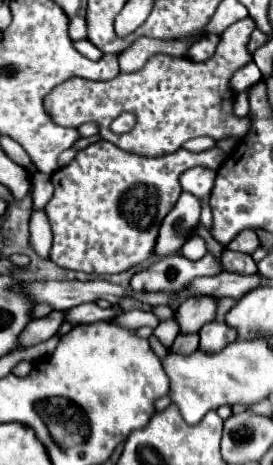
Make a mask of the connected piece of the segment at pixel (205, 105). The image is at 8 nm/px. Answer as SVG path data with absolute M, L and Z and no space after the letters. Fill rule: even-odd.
M252 17L230 25L230 29L222 33L216 57L210 57L204 63L196 63L188 57L156 53L140 71L118 73L110 81L88 81L82 77L72 77L60 83L52 91L52 95L44 99L44 105L48 107L48 113L52 115L52 119L56 119L56 123L64 127L96 123L100 127L98 135L104 141L110 141L128 153L146 157L174 153L182 147L184 141L194 137L212 137L216 143L230 137L242 139L250 131L252 121L250 117L234 115L234 92L230 89L230 79L240 67L252 61L248 41L254 29L256 23ZM122 113L134 113L136 125L130 133L114 135L110 131L110 123Z

